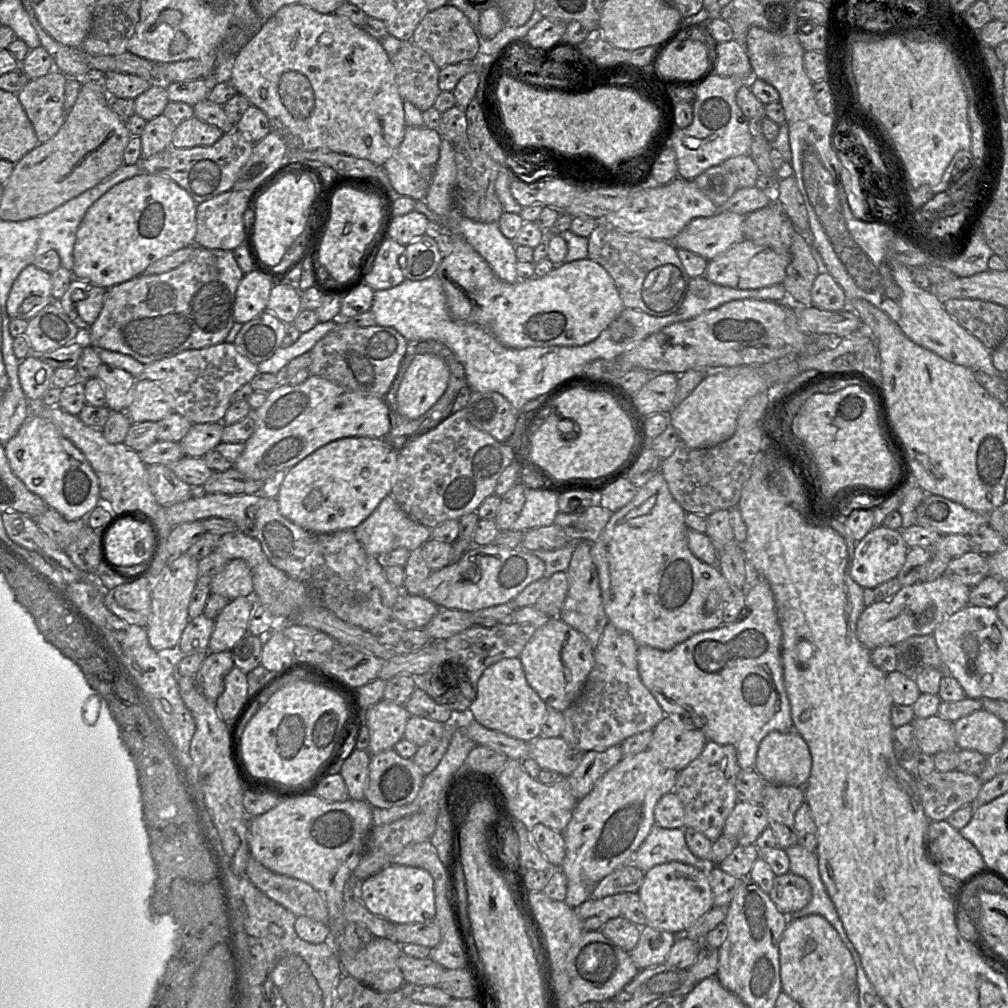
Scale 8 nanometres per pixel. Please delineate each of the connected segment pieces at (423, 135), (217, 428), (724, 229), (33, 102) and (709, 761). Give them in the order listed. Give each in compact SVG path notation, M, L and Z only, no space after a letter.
M406 127L401 144L383 165L388 175L394 196L406 196L424 200L439 159L442 137L437 129Z
M222 422L192 424L179 442L186 456L201 458L222 442L225 425Z
M717 212L711 217L692 219L671 241L676 249L685 249L707 261L743 241L746 215Z
M52 69L46 75L30 79L17 93L39 143L51 139L66 118L64 91L68 77Z
M707 741L699 756L678 772L673 789L683 805L684 828L701 832L711 842L722 835L725 821L737 802L735 780L740 770L734 746Z

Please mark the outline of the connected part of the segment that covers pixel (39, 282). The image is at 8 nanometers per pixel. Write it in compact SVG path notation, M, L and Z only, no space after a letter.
M30 264L13 283L6 309L11 319L28 321L53 301L51 274Z

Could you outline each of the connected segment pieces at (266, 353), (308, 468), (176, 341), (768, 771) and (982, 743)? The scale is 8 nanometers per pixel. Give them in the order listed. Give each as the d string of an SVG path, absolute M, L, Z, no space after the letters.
M268 310L242 325L233 342L240 354L259 364L281 347L286 324Z
M346 437L320 447L290 468L276 500L280 513L306 531L354 530L391 492L398 450L386 438Z
M196 246L187 260L175 269L157 275L142 274L107 289L102 310L88 330L88 343L94 348L131 356L147 365L186 350L225 342L235 323L236 291L243 276L233 251Z
M794 730L769 732L758 746L755 771L765 783L804 787L811 766L808 745Z
M985 709L956 720L954 731L959 749L976 750L986 756L997 752L1006 740L1006 723Z

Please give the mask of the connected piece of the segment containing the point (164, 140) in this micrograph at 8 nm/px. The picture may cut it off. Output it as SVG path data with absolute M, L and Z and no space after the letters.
M164 114L147 121L141 139L141 159L148 159L172 143L176 126Z

